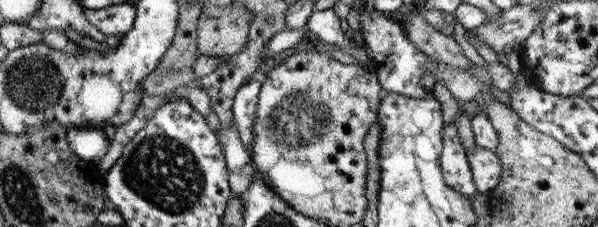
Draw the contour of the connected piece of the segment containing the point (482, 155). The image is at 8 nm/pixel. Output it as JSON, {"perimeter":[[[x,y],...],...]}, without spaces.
{"perimeter":[[[474,144],[473,148],[467,151],[466,159],[477,192],[487,193],[497,186],[501,178],[501,163],[493,151]]]}

